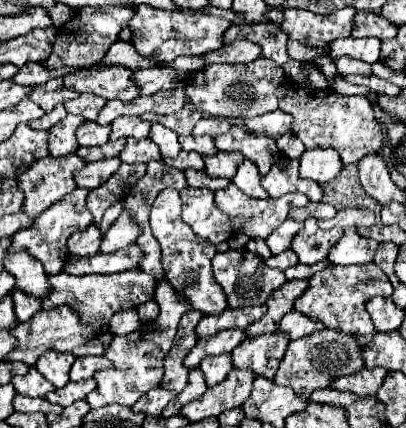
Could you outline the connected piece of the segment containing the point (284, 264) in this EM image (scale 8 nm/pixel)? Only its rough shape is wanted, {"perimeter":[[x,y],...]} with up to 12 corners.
{"perimeter":[[292,250],[270,256],[270,268],[286,270],[298,264],[298,256]]}

